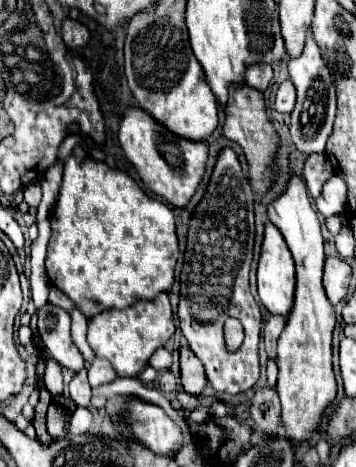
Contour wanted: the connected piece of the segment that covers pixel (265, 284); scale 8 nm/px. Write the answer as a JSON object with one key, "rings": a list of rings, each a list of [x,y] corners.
{"rings":[[[267,223],[265,227],[265,239],[257,269],[257,287],[259,287],[259,299],[271,315],[281,315],[281,317],[289,315],[295,299],[295,263],[289,253],[289,247],[285,245],[283,235],[273,223]]]}

